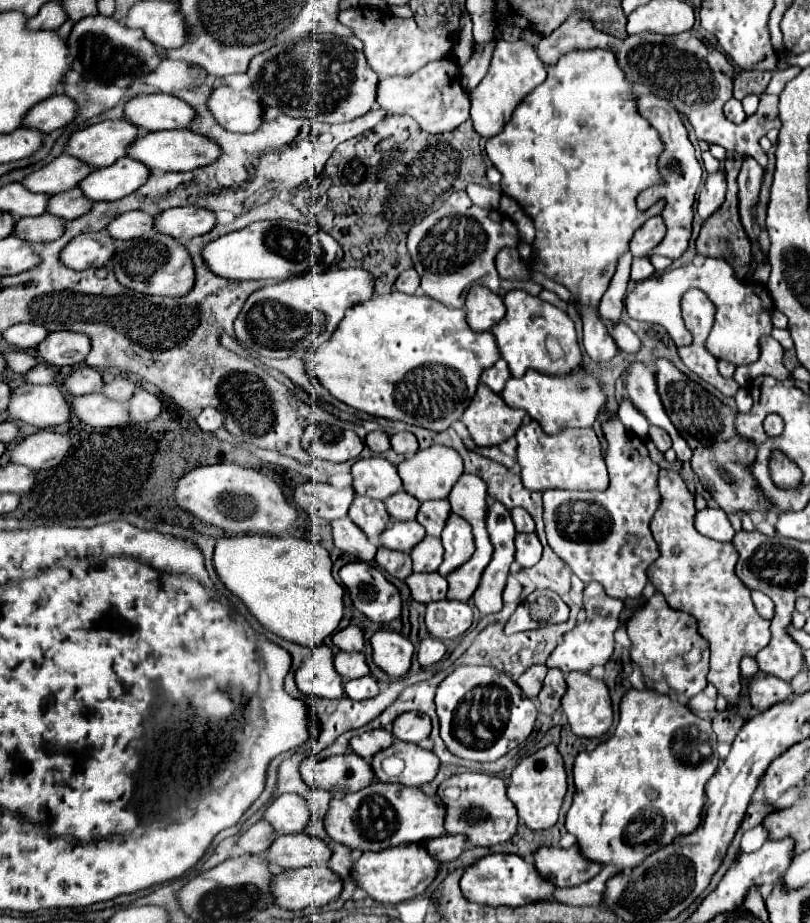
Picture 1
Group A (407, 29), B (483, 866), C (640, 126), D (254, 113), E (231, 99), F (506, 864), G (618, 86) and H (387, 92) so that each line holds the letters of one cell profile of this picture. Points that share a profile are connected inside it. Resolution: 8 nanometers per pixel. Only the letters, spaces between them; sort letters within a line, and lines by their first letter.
A
B F
C G
D E
H

